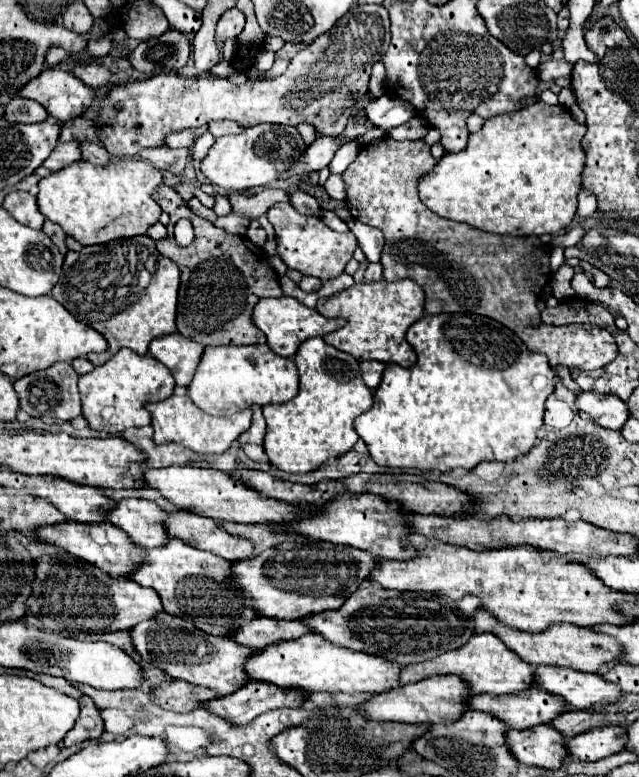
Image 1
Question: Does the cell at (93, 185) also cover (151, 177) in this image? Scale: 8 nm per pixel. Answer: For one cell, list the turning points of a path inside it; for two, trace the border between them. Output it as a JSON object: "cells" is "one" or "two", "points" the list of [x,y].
{"cells":"one","points":[[122,177]]}

